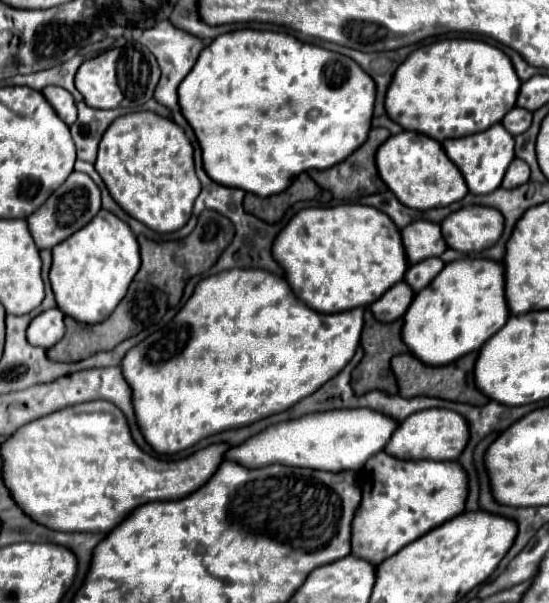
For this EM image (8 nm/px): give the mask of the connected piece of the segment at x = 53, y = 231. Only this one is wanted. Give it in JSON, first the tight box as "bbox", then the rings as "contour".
{"bbox":[26,171,100,249],"contour":[[[72,171],[64,181],[64,185],[56,189],[40,209],[36,209],[30,217],[26,217],[26,223],[36,247],[52,249],[54,245],[62,243],[78,229],[82,229],[84,225],[88,225],[98,211],[100,211],[100,189],[88,175]]]}

